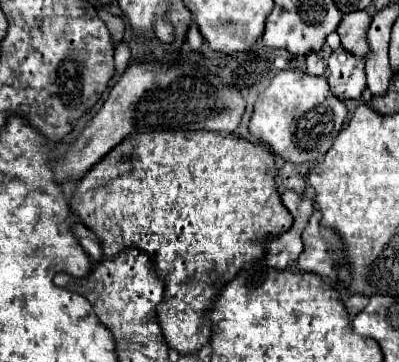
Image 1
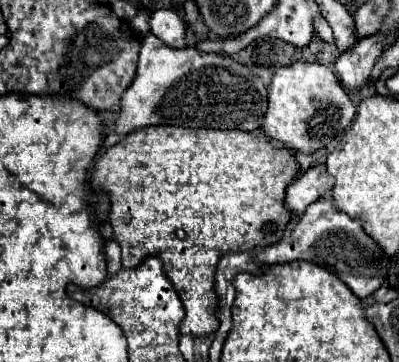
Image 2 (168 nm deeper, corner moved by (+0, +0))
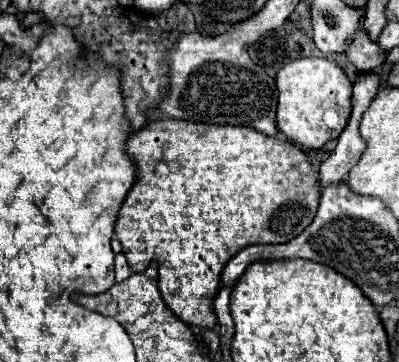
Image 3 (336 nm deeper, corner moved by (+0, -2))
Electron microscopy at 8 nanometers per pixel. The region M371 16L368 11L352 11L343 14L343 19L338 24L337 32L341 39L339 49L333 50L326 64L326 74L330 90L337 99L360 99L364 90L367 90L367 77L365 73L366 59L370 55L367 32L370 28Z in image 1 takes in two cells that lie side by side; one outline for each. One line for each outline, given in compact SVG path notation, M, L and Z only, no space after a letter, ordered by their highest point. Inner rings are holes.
M352 11L343 14L337 32L341 39L341 47L359 58L367 59L370 55L367 32L370 28L371 16L368 11Z
M341 47L333 50L326 64L330 90L337 99L360 99L367 90L365 58L359 58Z

